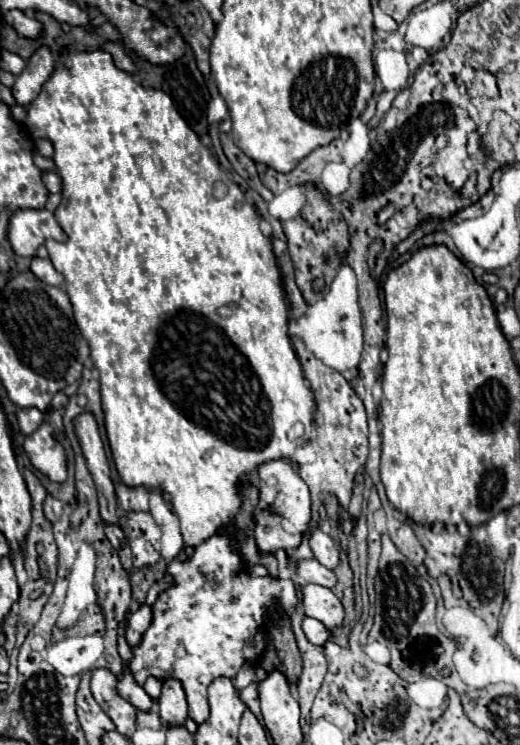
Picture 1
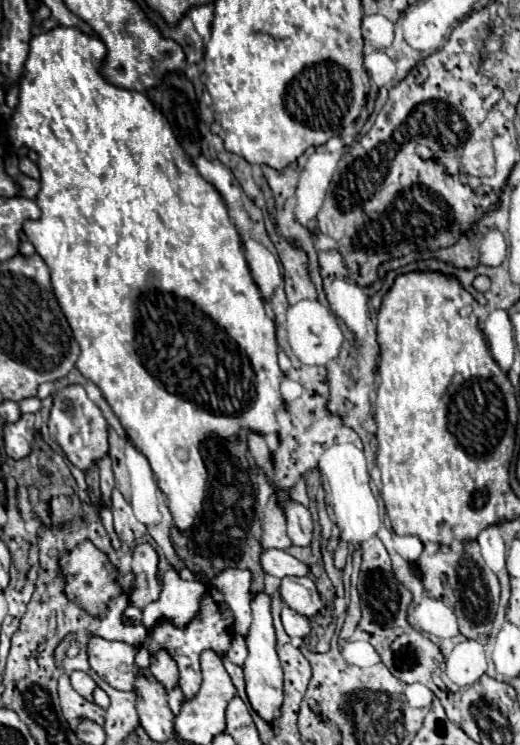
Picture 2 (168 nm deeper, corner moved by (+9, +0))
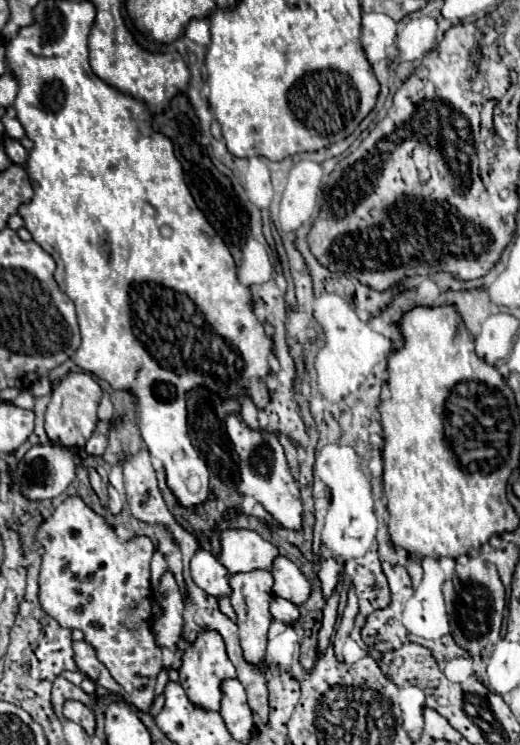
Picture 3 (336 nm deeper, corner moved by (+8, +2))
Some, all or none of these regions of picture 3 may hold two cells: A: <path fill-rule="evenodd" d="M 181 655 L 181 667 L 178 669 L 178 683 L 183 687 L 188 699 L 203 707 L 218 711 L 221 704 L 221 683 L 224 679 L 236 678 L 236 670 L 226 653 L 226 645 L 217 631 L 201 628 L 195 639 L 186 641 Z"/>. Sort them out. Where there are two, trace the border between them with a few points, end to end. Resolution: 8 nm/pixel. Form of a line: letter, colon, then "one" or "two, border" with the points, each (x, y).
A: one

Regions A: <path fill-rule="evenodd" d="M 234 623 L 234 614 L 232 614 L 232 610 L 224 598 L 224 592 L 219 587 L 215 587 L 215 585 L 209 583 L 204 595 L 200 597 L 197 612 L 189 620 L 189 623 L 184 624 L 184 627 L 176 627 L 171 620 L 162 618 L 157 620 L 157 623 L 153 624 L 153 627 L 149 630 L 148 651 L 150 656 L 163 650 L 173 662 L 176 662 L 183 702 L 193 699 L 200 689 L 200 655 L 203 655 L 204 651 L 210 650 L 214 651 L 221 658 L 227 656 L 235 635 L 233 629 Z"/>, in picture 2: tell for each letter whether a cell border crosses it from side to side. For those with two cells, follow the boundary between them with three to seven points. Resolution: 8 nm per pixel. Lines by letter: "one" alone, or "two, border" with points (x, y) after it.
A: one

